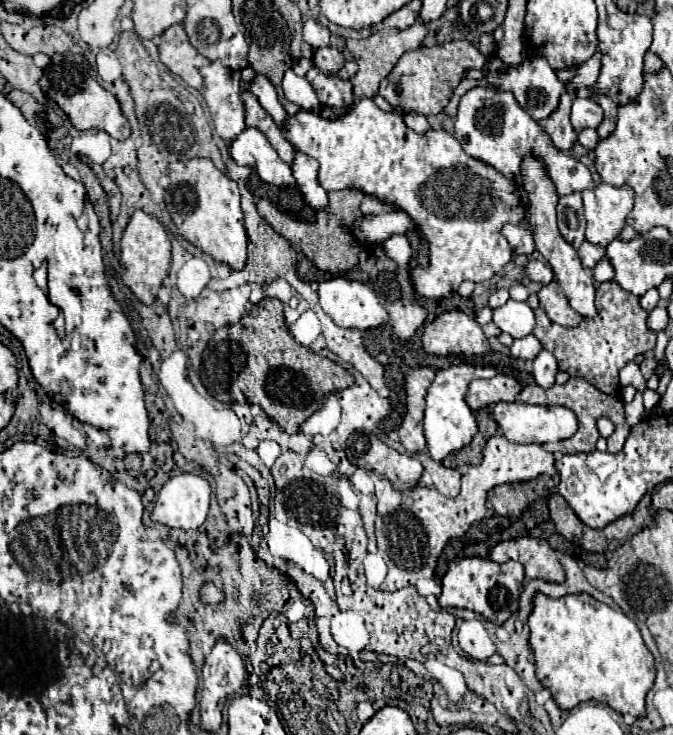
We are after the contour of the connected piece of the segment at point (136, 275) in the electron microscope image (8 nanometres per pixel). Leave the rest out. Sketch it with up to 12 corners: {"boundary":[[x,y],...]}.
{"boundary":[[136,210],[124,230],[124,284],[152,304],[170,270],[170,238]]}

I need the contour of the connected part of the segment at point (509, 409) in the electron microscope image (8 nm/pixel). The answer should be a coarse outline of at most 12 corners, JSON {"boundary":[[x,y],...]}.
{"boundary":[[498,402],[500,432],[518,444],[572,438],[580,424],[564,406]]}

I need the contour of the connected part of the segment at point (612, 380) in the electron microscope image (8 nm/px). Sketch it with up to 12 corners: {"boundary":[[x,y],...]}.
{"boundary":[[596,290],[596,318],[576,328],[536,308],[534,336],[558,368],[600,392],[654,348],[640,300]]}

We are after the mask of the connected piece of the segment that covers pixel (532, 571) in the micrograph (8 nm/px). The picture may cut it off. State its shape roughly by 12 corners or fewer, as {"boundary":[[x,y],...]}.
{"boundary":[[542,538],[500,542],[494,562],[522,562],[526,580],[566,580],[556,552]]}

